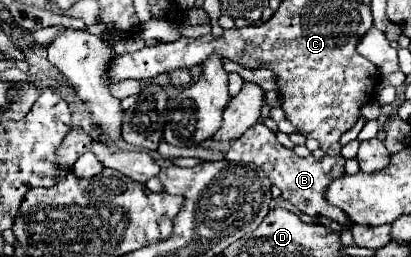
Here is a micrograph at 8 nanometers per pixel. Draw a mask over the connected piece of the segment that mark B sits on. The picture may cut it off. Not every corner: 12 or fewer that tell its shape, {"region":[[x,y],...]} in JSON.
{"region":[[257,122],[227,150],[255,164],[303,214],[345,228],[351,218],[327,204],[327,186],[345,158],[299,158]]}

